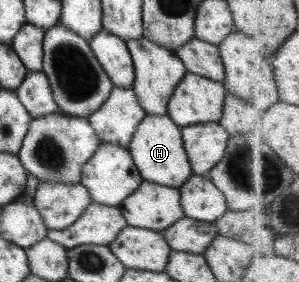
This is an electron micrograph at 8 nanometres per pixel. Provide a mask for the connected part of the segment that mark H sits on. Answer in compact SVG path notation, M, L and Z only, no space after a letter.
M146 114L137 125L137 130L133 133L131 142L126 149L129 151L134 167L137 169L142 181L179 188L192 175L189 161L182 147L179 127L166 115Z

